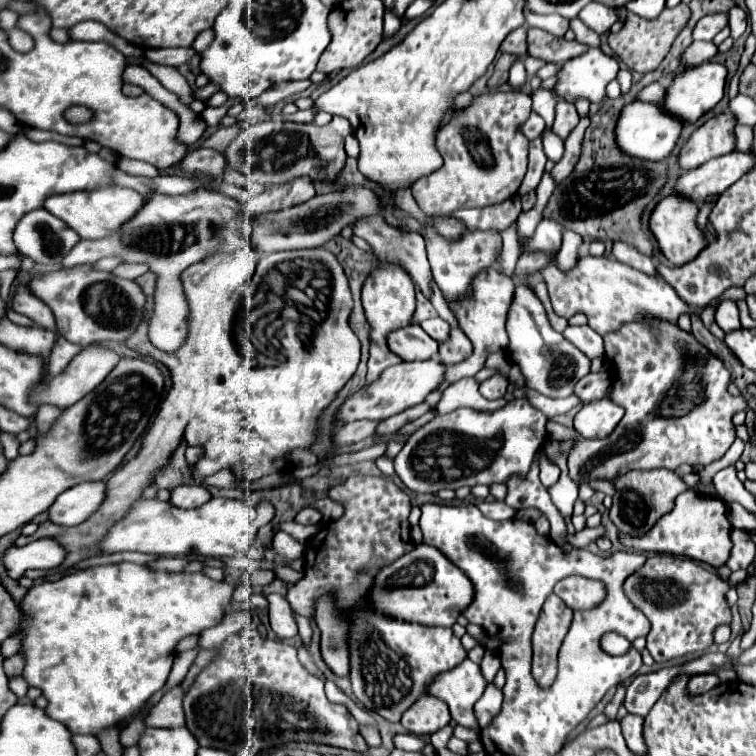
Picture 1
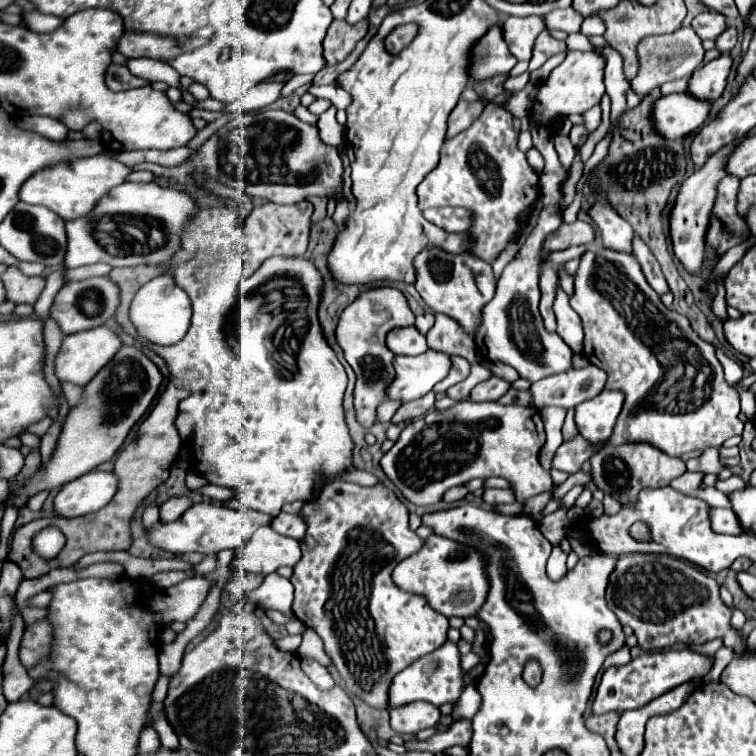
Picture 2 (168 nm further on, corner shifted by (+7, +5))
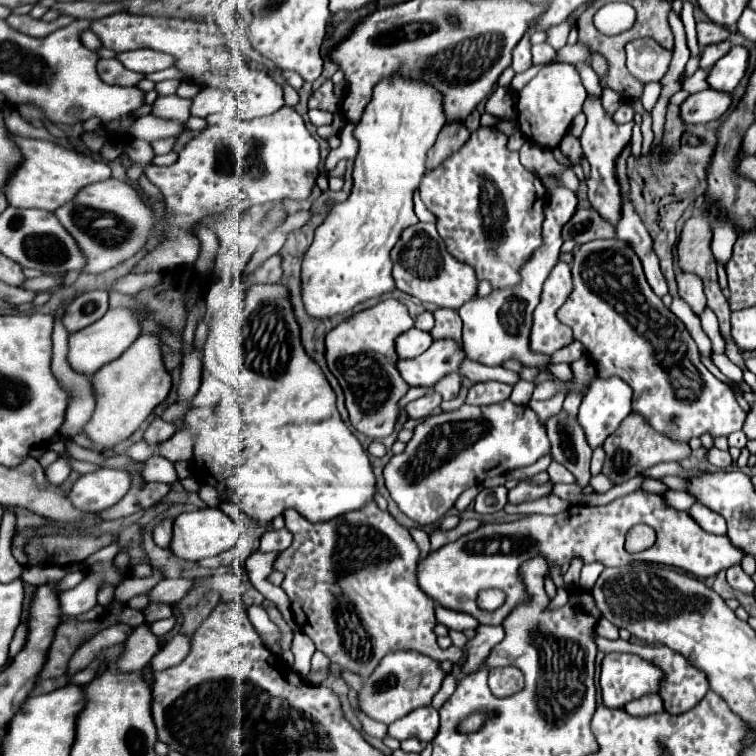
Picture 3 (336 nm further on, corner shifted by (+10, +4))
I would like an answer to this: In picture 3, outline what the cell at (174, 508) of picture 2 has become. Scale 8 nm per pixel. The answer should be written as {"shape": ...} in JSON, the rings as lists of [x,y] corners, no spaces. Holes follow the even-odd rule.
{"shape":[[[164,519],[154,529],[154,543],[162,549],[170,549],[170,541],[172,541],[172,521]]]}

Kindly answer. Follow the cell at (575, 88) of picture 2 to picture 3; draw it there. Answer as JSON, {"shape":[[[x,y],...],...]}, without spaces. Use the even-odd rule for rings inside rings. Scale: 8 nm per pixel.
{"shape":[[[550,63],[544,65],[534,79],[518,93],[516,101],[516,121],[520,131],[528,141],[540,143],[542,147],[554,149],[560,145],[560,139],[568,133],[572,119],[582,111],[586,99],[586,89],[580,81],[580,75],[570,63]]]}

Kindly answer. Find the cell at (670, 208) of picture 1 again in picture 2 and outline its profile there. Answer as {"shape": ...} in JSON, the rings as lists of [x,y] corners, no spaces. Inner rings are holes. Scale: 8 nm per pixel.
{"shape":[[[737,142],[721,148],[717,154],[713,154],[707,164],[699,170],[695,170],[689,178],[683,180],[675,206],[669,214],[669,236],[671,236],[671,244],[673,244],[673,254],[679,258],[679,262],[687,268],[687,272],[691,274],[699,274],[701,272],[701,262],[705,258],[705,246],[703,246],[703,234],[707,234],[707,222],[711,222],[711,208],[715,202],[715,188],[717,182],[721,178],[727,176],[725,172],[725,160],[729,156],[729,152],[733,150]]]}

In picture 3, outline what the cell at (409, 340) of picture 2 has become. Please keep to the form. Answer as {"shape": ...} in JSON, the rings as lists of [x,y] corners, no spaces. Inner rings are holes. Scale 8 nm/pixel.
{"shape":[[[412,327],[410,331],[402,333],[398,339],[396,339],[396,351],[398,351],[398,357],[402,359],[408,359],[408,357],[418,357],[420,353],[424,353],[430,345],[432,345],[432,335],[426,333],[426,331],[420,331],[416,327]]]}

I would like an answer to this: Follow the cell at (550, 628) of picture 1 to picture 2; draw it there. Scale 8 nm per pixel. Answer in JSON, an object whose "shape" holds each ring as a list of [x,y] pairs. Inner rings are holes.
{"shape":[[[533,658],[533,660],[527,660],[525,668],[523,668],[523,680],[529,684],[529,686],[537,686],[543,678],[543,670],[541,670],[541,664]]]}

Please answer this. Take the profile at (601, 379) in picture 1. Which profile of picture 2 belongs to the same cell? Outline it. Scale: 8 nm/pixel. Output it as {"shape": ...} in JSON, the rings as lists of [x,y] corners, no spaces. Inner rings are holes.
{"shape":[[[597,366],[571,368],[567,372],[543,378],[533,382],[529,392],[537,408],[561,406],[565,410],[575,408],[577,404],[597,396],[607,382],[607,374]]]}

